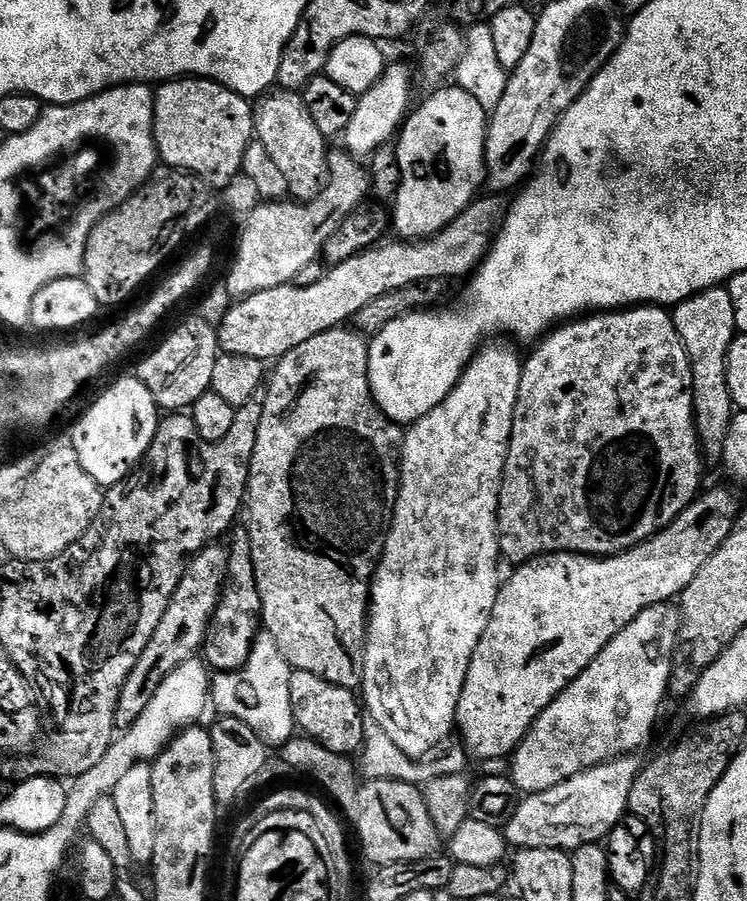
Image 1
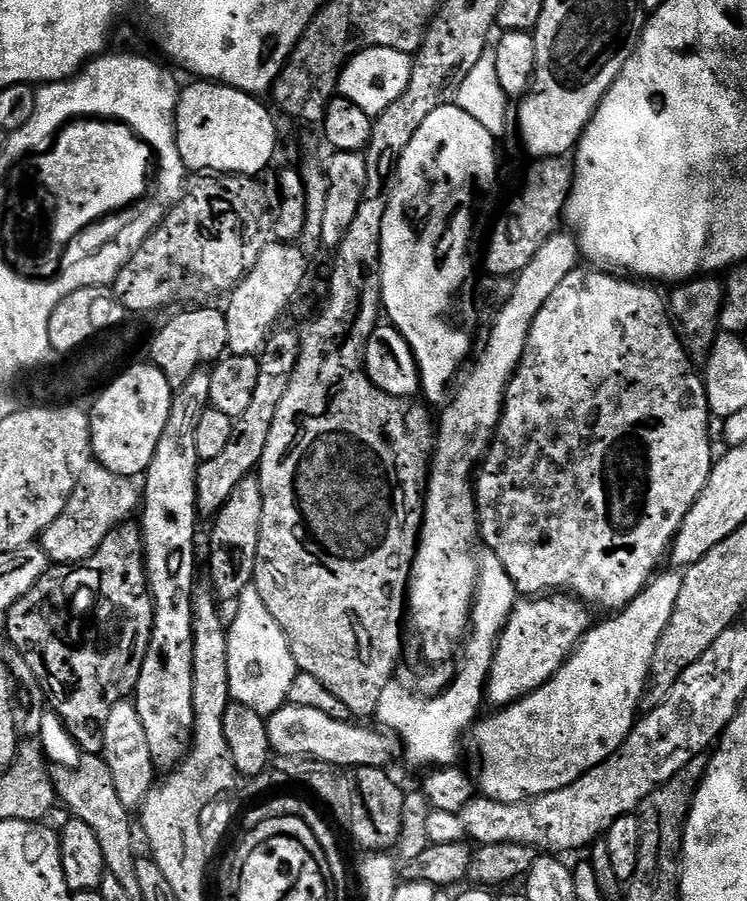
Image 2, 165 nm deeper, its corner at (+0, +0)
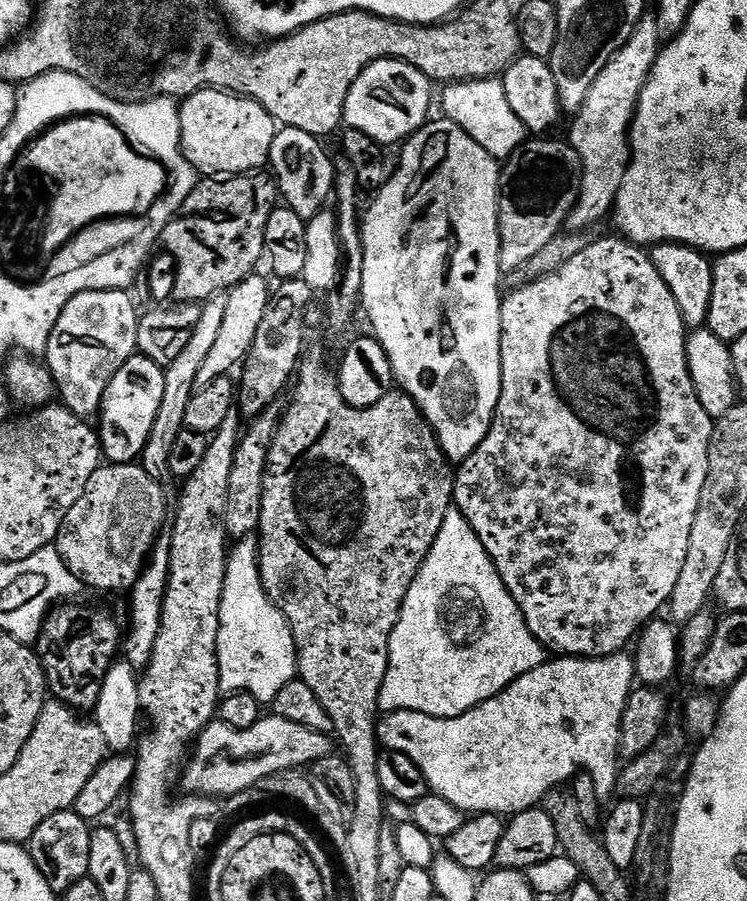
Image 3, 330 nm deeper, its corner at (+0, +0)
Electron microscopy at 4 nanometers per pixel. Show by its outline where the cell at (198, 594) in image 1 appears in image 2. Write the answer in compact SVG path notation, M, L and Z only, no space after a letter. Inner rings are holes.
M251 475L237 485L228 501L222 505L211 521L212 537L208 540L208 552L216 556L217 562L220 563L216 572L221 576L220 588L224 592L239 593L251 581L252 567L256 561L261 514L260 483L255 475Z

